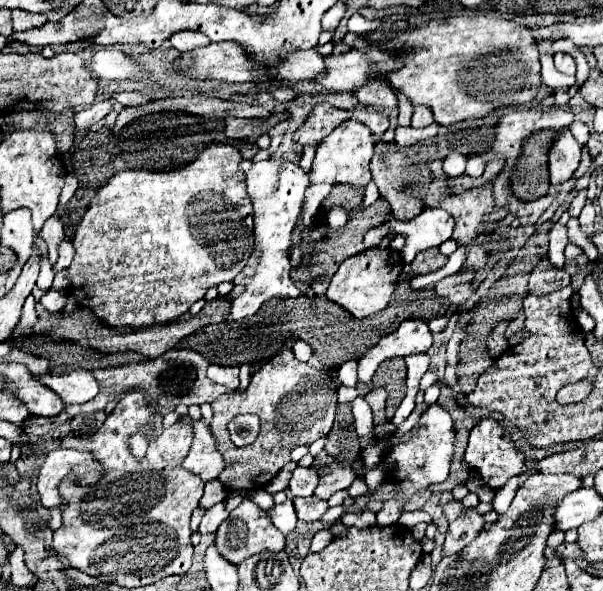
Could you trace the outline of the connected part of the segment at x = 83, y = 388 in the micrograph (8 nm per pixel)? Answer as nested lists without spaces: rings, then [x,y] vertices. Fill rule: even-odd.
[[[76,370],[72,374],[62,376],[40,376],[42,384],[52,388],[66,406],[84,404],[98,394],[98,382],[88,370]]]

